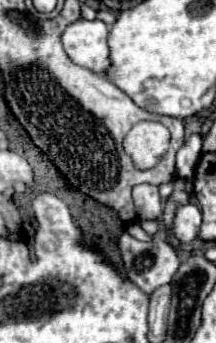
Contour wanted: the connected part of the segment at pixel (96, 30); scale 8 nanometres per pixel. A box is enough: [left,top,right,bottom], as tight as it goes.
[61,18,109,74]

